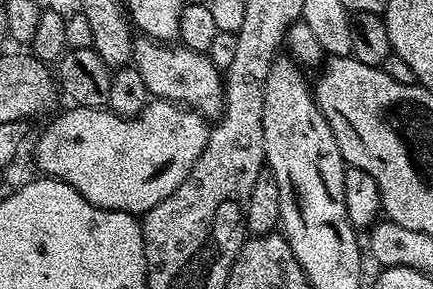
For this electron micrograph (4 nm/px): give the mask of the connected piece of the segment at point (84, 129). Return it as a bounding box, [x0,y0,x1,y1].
[35,100,209,216]

